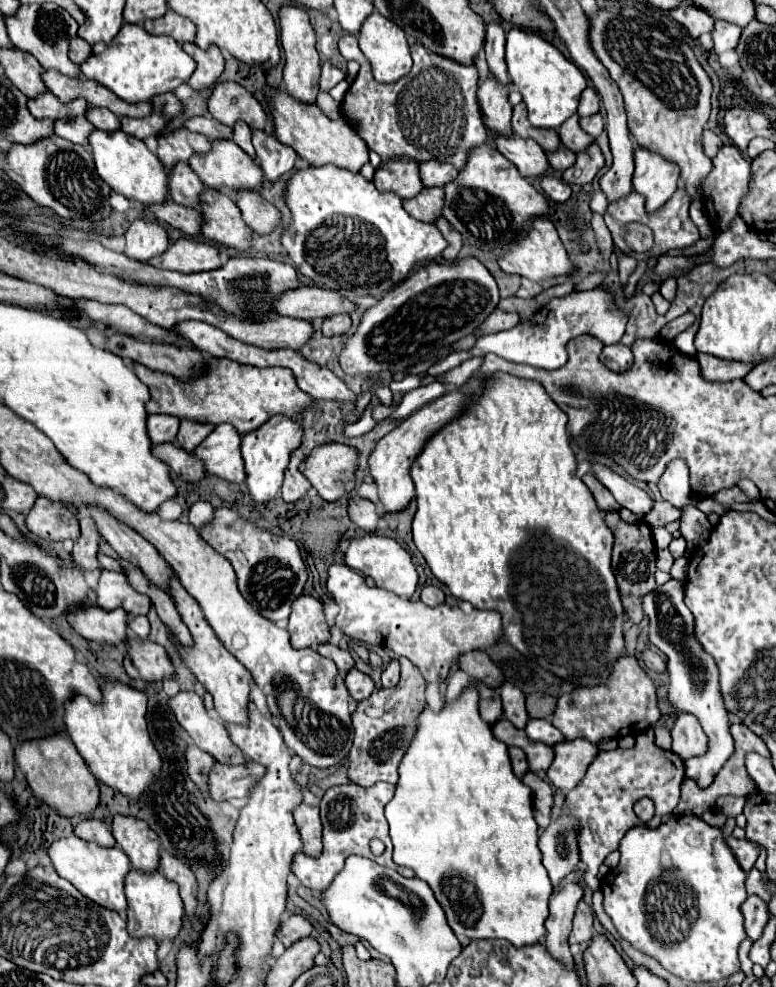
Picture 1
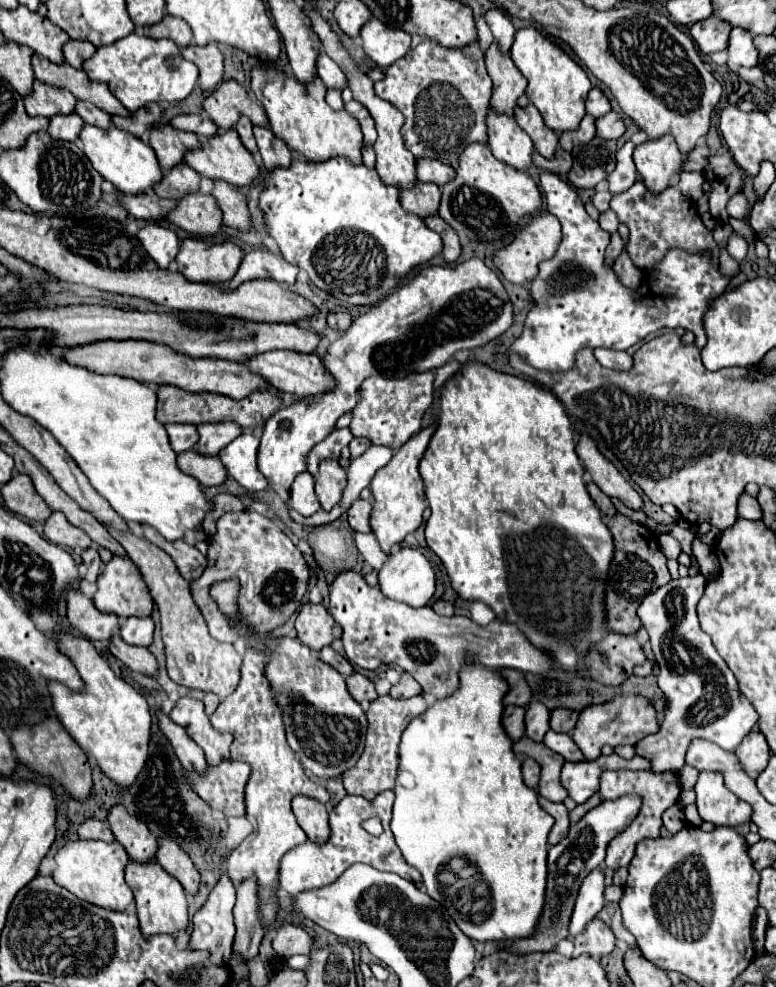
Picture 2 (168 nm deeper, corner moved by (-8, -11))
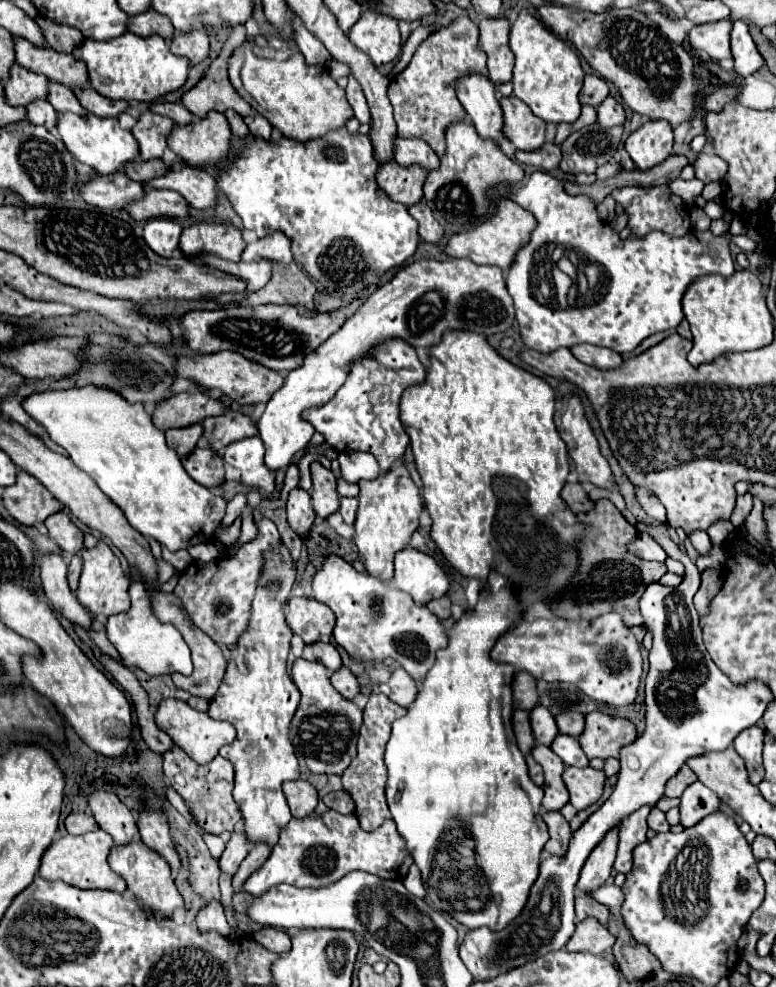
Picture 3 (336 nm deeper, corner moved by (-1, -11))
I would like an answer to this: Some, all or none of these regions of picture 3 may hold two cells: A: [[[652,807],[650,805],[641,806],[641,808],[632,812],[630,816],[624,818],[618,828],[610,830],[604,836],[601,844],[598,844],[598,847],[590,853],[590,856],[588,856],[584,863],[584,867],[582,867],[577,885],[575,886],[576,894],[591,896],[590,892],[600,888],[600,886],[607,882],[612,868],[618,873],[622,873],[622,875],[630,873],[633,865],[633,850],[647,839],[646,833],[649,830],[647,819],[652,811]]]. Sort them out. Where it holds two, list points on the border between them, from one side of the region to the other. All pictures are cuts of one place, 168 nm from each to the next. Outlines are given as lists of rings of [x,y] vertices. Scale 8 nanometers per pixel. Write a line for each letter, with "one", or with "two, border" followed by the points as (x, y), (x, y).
A: two, border (618, 828), (618, 841), (612, 863), (613, 867)

